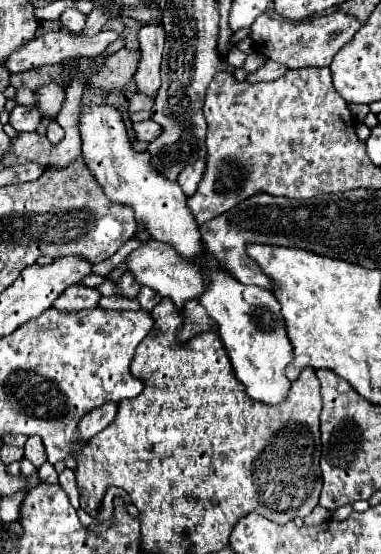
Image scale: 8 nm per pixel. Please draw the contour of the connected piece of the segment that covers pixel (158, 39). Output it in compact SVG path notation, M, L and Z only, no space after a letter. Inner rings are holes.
M143 25L139 31L139 49L141 63L135 73L137 93L143 93L151 99L157 97L161 85L161 55L163 55L165 31L163 25Z

